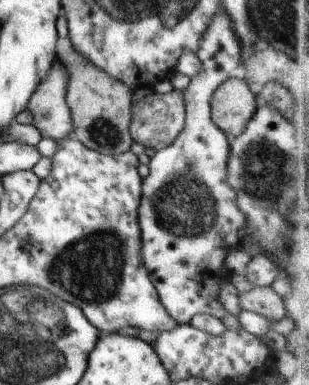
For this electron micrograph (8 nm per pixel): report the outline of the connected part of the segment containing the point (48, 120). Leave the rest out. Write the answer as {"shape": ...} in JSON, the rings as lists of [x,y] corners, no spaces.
{"shape":[[[56,58],[46,78],[36,86],[28,100],[26,110],[33,116],[33,125],[40,130],[42,138],[64,142],[74,134],[72,114],[66,102],[68,70]]]}

